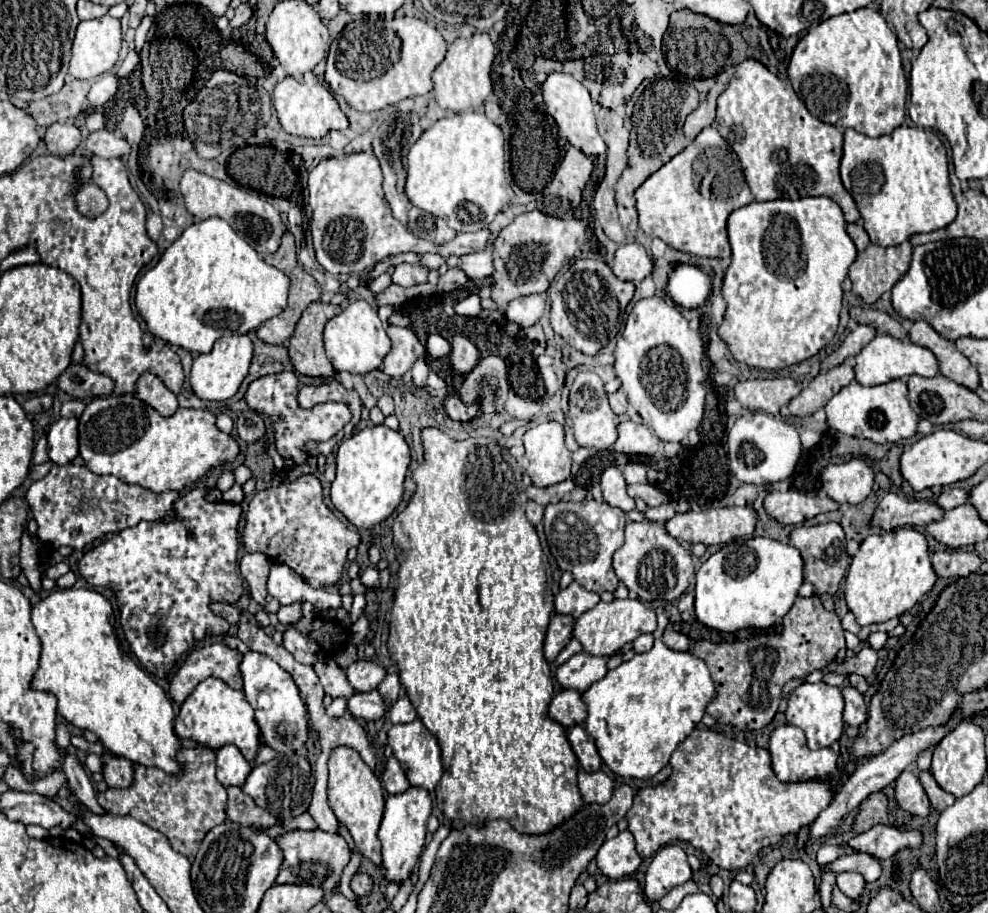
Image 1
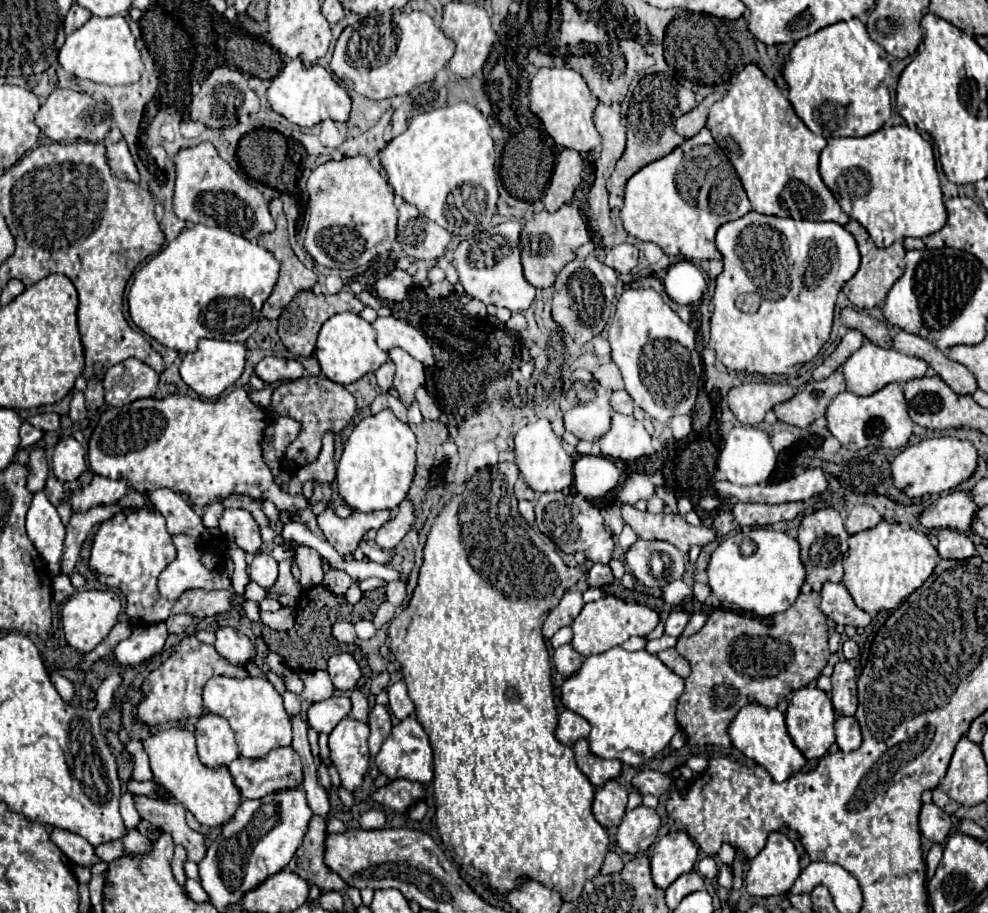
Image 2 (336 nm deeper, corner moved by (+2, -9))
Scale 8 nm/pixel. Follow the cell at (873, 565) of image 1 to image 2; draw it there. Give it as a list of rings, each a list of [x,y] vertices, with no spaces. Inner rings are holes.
[[[886,520],[874,528],[852,534],[848,540],[850,548],[844,558],[844,586],[852,594],[858,608],[868,614],[880,610],[894,610],[904,598],[908,598],[924,580],[934,572],[940,556],[932,546],[930,538],[914,528],[902,528]]]

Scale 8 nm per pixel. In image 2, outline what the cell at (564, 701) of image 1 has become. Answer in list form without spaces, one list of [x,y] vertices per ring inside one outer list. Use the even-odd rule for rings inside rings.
[[[564,710],[560,714],[560,720],[558,720],[558,728],[556,728],[556,738],[566,744],[566,746],[574,746],[578,738],[588,738],[590,734],[590,724],[588,720],[584,720],[582,716],[578,716],[576,712],[572,710]]]

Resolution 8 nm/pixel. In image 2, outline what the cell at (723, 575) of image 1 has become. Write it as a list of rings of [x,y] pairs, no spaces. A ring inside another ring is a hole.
[[[752,528],[722,540],[712,552],[706,574],[712,594],[754,616],[772,616],[790,608],[806,578],[796,538],[770,528]]]

